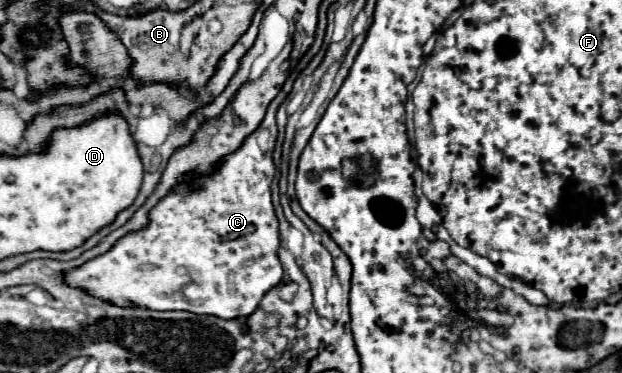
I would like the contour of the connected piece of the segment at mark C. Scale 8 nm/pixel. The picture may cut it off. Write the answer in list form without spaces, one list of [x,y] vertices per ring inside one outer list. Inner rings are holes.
[[[295,73],[287,79],[287,83],[283,85],[281,93],[271,101],[269,109],[267,109],[267,115],[265,119],[261,121],[261,125],[241,143],[241,147],[229,155],[225,155],[221,161],[219,161],[219,167],[213,169],[211,173],[195,173],[193,179],[189,183],[179,183],[177,187],[173,187],[151,211],[149,211],[149,223],[147,227],[139,229],[139,231],[133,231],[133,233],[127,233],[125,237],[121,237],[107,253],[91,259],[91,261],[85,261],[81,267],[75,267],[71,271],[65,271],[63,273],[63,279],[69,287],[75,287],[75,289],[83,289],[87,295],[91,297],[97,297],[101,301],[107,301],[111,305],[117,305],[117,307],[141,307],[141,309],[153,309],[153,311],[173,311],[173,309],[181,309],[181,311],[191,311],[191,313],[203,313],[203,315],[215,315],[219,319],[237,319],[237,317],[249,317],[251,313],[255,313],[255,309],[259,307],[263,295],[277,287],[283,279],[283,267],[281,267],[281,261],[277,257],[277,249],[279,249],[279,221],[277,221],[277,215],[273,211],[273,203],[271,203],[271,181],[273,181],[273,175],[275,175],[275,165],[273,165],[273,147],[275,147],[275,139],[277,139],[277,125],[275,125],[275,113],[281,105],[281,101],[289,95],[291,91],[291,85],[293,85],[293,79],[295,79]]]

